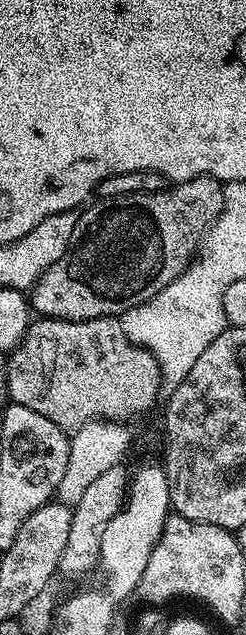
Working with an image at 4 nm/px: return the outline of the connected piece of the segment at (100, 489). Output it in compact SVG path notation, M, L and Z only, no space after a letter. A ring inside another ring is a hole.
M121 466L108 469L104 477L98 477L88 485L88 490L80 501L72 507L72 530L68 532L68 545L60 553L58 575L66 579L78 579L89 576L97 568L100 557L101 533L106 525L121 510L127 495L128 475ZM82 575L82 576L81 576Z

